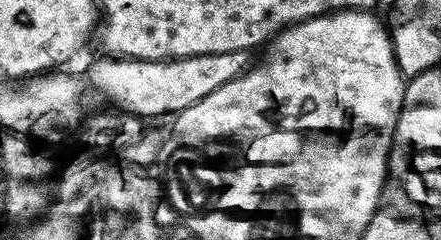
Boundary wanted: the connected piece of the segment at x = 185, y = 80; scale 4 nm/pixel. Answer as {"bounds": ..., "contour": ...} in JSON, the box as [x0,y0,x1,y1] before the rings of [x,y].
{"bounds":[87,50,252,119],"contour":[[[231,50],[228,54],[198,54],[192,58],[172,58],[170,60],[144,60],[141,58],[117,58],[99,56],[91,66],[87,78],[95,85],[95,90],[103,98],[112,102],[112,107],[138,116],[140,119],[155,118],[158,114],[174,115],[180,110],[194,106],[201,98],[208,97],[216,90],[233,82],[252,65],[251,50]]]}

